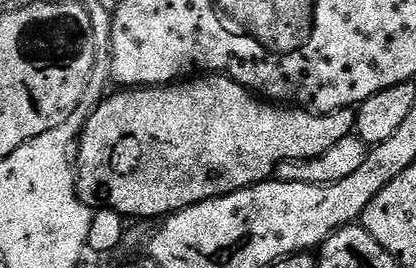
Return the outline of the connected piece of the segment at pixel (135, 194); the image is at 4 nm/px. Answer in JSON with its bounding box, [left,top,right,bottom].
[76,76,356,220]

